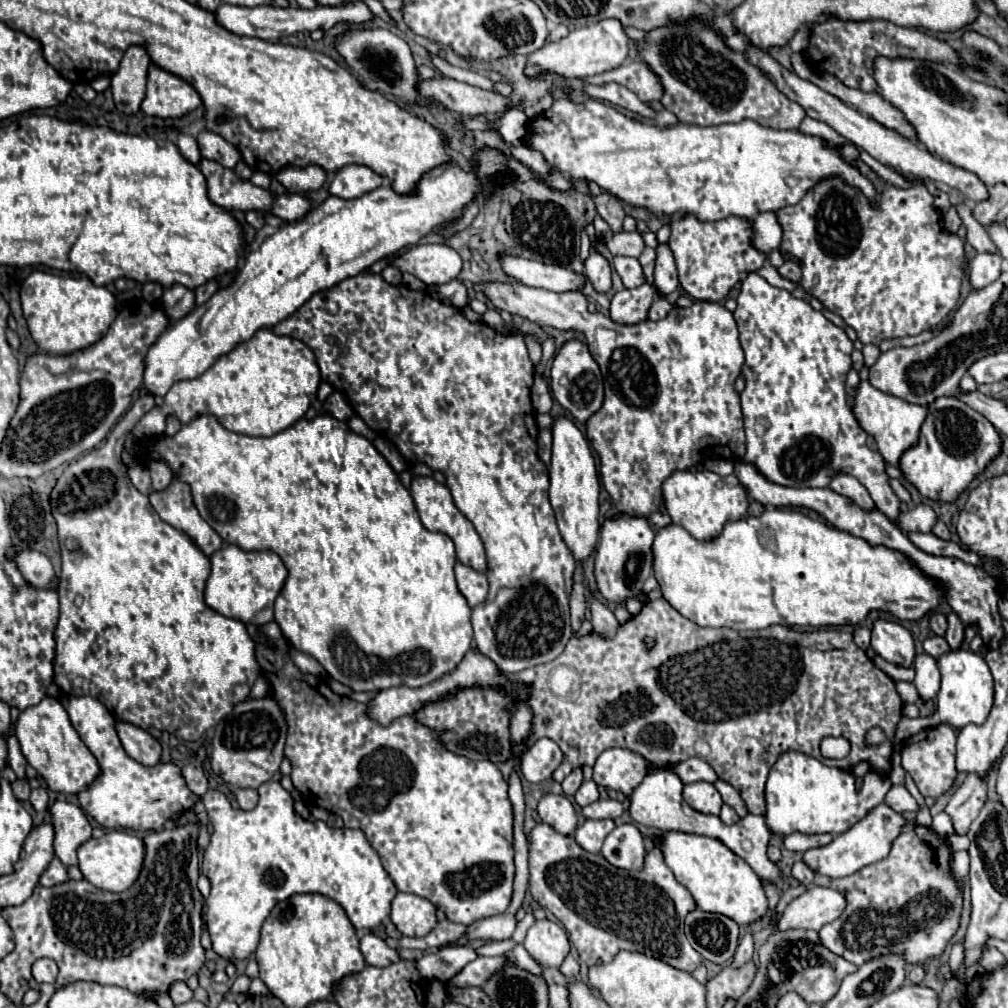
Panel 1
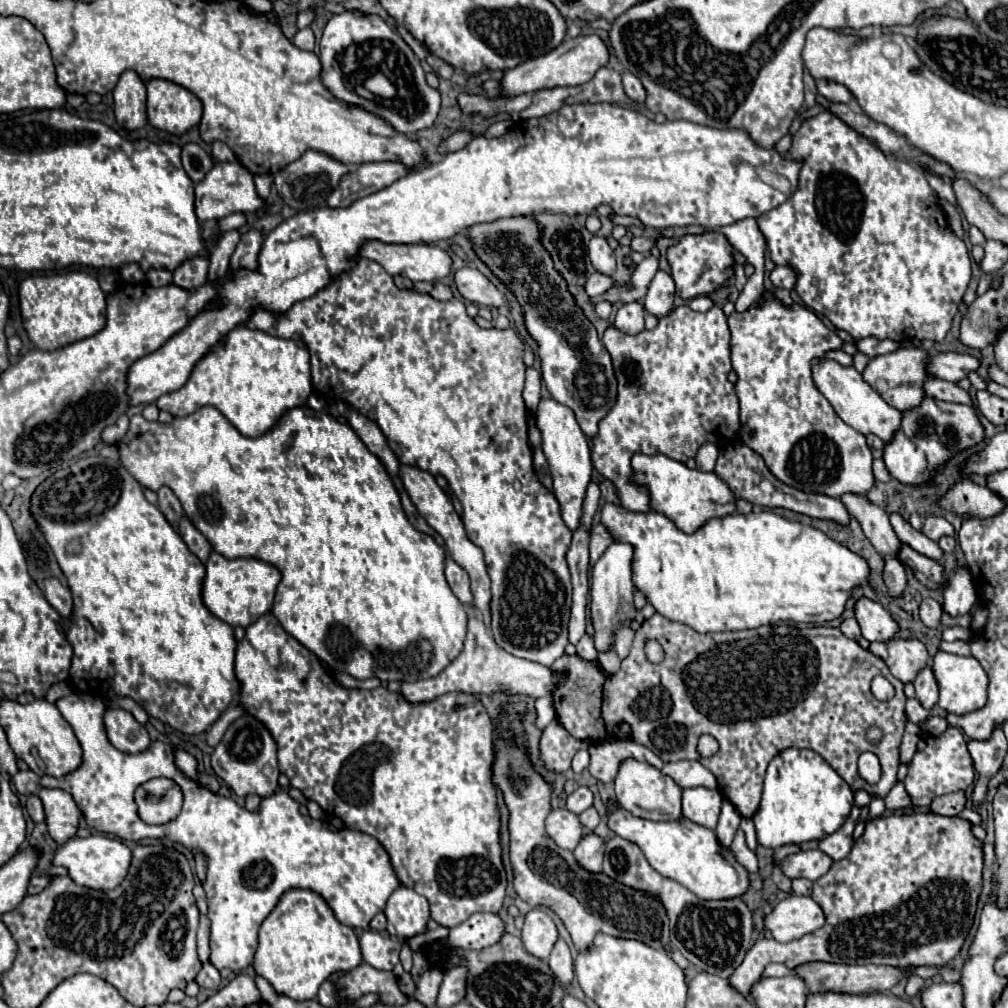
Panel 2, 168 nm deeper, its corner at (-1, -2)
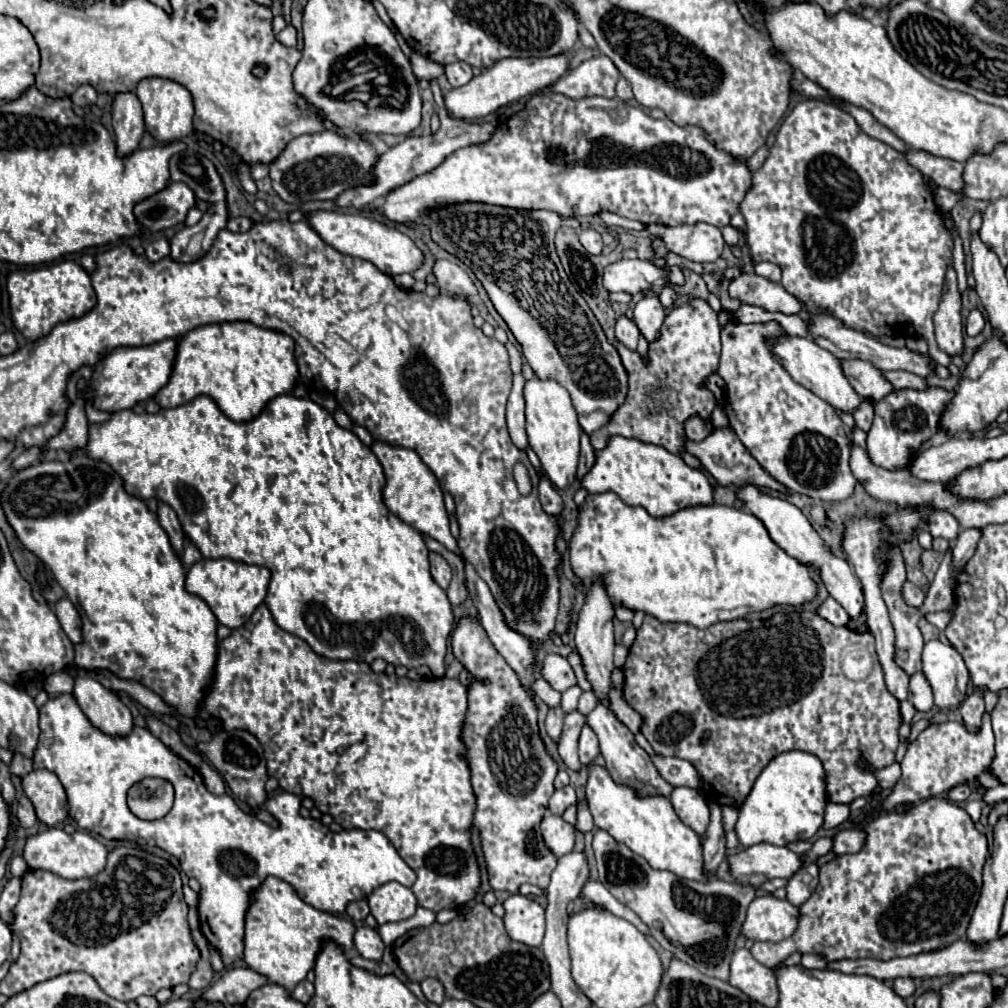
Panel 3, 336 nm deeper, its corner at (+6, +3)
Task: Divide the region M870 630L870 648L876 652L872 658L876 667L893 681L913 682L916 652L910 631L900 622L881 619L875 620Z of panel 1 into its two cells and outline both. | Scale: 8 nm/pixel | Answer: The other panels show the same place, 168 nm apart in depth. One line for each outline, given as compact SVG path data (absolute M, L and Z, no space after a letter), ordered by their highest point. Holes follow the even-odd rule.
M875 620L871 630L870 648L892 664L913 667L916 656L914 639L900 622Z
M875 653L875 657L872 658L876 667L883 670L887 676L893 679L893 681L906 681L913 682L915 671L912 667L906 667L906 665L897 665L884 660L879 654Z

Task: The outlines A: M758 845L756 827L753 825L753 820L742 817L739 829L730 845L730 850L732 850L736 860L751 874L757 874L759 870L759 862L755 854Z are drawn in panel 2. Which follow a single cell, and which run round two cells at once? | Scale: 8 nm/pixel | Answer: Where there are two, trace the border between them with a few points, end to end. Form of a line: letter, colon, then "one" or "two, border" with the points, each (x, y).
A: two, border (739, 829), (744, 833), (745, 843), (754, 852)

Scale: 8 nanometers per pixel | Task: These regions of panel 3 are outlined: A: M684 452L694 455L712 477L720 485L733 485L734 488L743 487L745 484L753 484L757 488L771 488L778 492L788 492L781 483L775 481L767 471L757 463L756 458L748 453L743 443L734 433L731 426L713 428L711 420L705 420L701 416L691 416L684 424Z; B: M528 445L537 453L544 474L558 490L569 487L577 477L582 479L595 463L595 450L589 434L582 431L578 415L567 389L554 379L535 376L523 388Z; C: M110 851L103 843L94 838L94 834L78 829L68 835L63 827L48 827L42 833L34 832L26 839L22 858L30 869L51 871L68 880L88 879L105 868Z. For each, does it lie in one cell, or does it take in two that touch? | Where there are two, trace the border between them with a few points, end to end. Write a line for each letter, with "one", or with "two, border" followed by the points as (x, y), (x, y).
A: two, border (714, 428), (702, 440), (695, 441), (688, 437), (686, 438)
B: two, border (582, 431), (579, 435), (576, 476)
C: one

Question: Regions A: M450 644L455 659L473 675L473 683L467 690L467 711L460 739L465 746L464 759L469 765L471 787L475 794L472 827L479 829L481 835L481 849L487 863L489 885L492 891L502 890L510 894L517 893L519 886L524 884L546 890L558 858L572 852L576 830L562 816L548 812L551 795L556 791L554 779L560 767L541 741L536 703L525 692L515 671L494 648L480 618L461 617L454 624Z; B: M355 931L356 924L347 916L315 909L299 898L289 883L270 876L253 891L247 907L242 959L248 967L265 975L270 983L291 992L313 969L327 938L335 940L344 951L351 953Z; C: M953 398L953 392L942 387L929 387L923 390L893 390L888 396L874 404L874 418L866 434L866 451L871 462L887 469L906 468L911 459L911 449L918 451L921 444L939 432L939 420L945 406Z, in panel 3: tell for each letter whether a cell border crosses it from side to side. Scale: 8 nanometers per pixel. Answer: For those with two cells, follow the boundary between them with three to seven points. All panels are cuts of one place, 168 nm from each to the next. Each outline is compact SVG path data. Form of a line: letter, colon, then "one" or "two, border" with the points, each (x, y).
A: two, border (547, 811), (540, 820), (539, 831), (544, 844), (557, 858)
B: one
C: one

